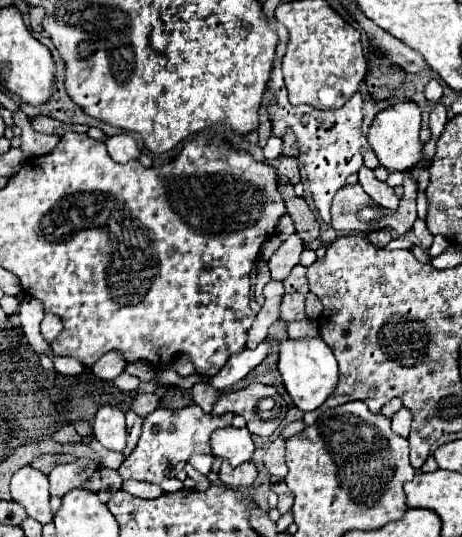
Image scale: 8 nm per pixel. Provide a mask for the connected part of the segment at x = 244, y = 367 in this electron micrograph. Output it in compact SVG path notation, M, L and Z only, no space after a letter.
M269 337L257 345L253 351L251 349L245 349L243 353L231 357L231 361L213 377L207 377L207 385L215 387L215 389L227 389L231 385L235 385L237 381L241 381L253 367L257 367L265 355L269 353Z

